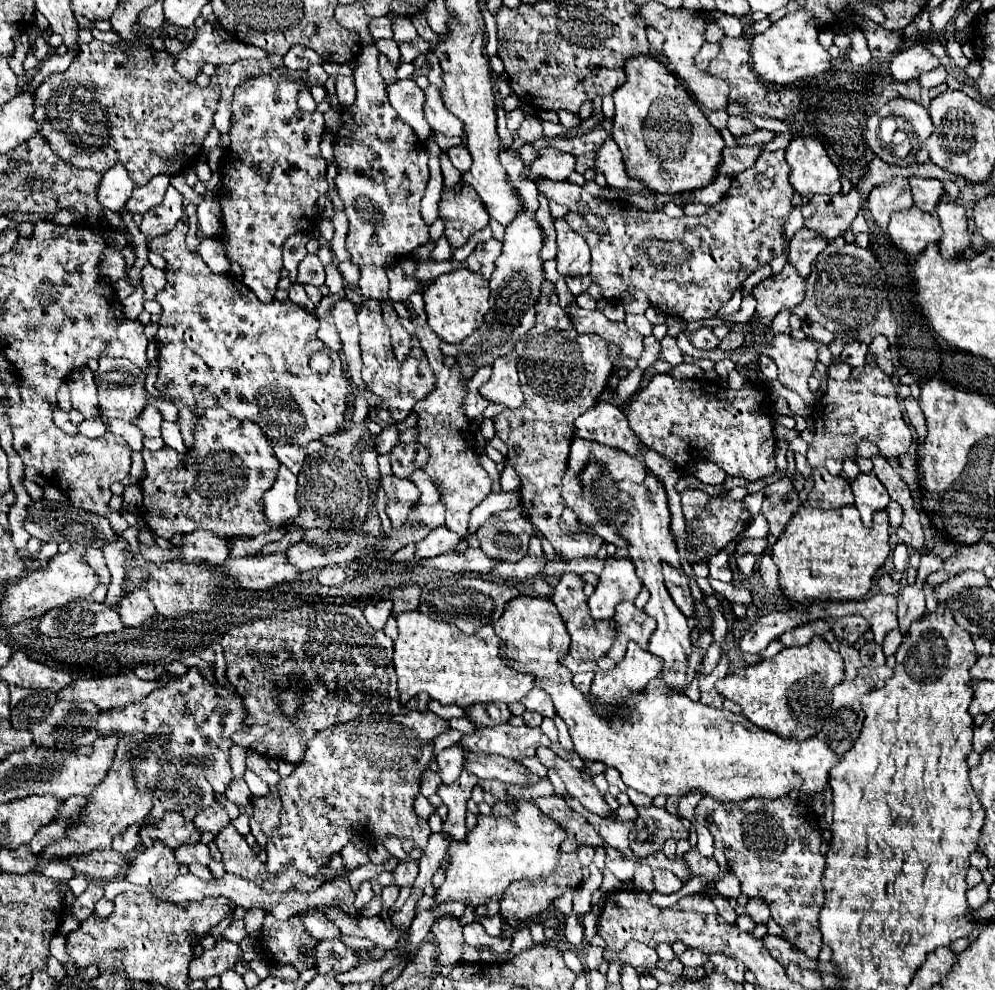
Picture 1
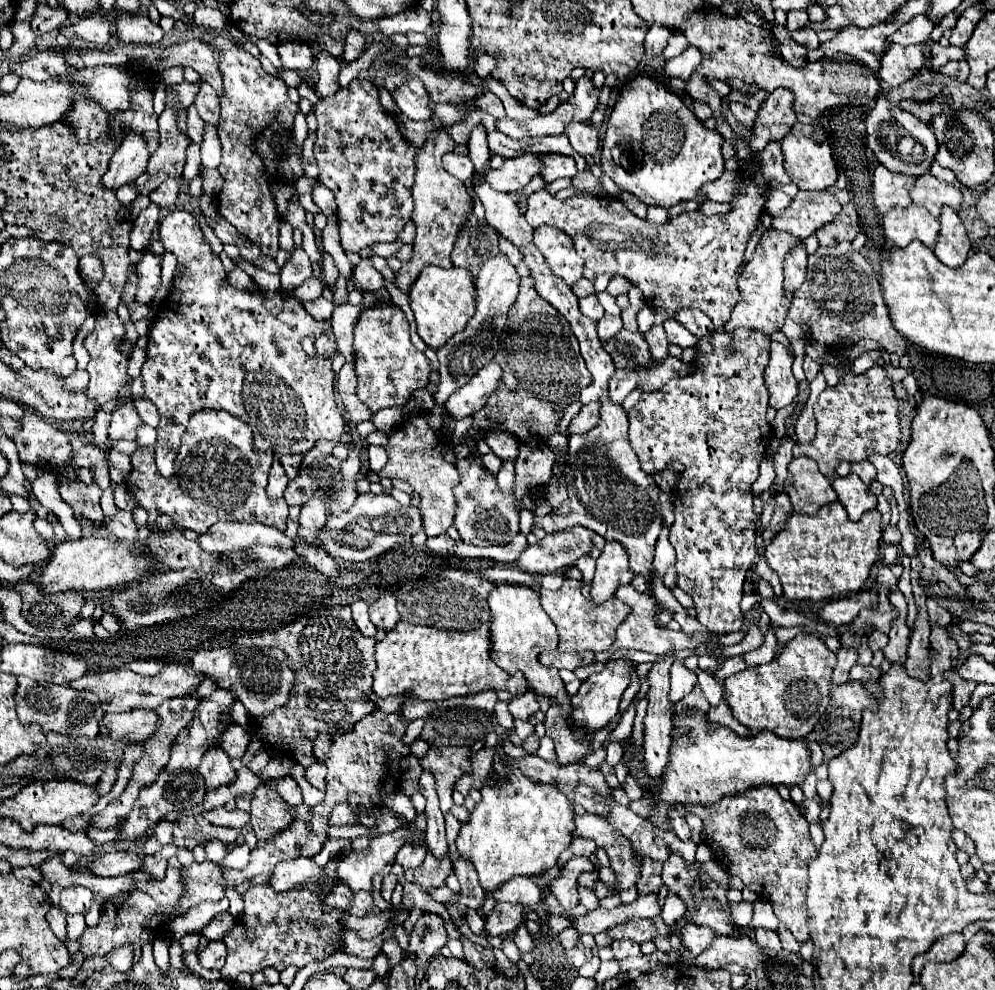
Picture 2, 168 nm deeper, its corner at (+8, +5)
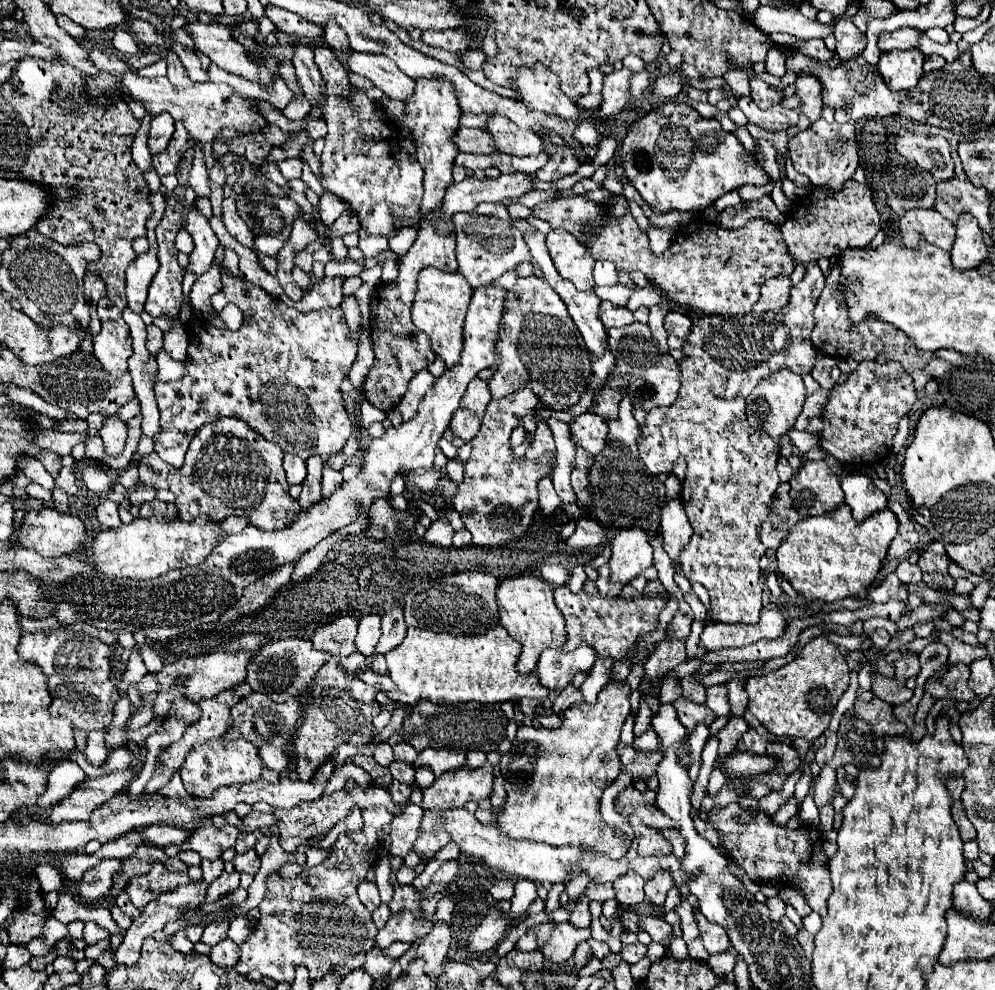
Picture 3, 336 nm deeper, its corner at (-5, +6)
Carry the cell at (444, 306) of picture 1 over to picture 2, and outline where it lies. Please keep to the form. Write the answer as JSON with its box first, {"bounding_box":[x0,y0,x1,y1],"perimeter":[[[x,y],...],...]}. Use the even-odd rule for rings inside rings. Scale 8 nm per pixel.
{"bounding_box":[409,267,477,349],"perimeter":[[[425,267],[409,289],[409,301],[415,313],[419,337],[433,349],[445,345],[447,339],[461,331],[467,325],[469,317],[473,317],[475,297],[477,289],[473,285],[473,275],[467,269]]]}

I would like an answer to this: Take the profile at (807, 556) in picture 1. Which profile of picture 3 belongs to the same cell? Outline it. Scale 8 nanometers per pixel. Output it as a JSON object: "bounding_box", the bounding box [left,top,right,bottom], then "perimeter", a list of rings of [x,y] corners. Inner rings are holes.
{"bounding_box":[776,504,898,602],"perimeter":[[[842,504],[828,514],[804,518],[794,524],[794,528],[790,528],[788,536],[776,550],[778,572],[808,602],[844,600],[848,596],[864,592],[874,582],[886,550],[896,534],[898,520],[888,508],[874,512],[864,522],[856,522],[850,514],[850,508]]]}

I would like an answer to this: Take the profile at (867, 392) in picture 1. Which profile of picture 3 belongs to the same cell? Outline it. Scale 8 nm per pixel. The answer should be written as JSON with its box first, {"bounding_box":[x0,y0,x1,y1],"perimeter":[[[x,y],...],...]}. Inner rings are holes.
{"bounding_box":[820,360,918,464],"perimeter":[[[864,360],[844,384],[838,384],[830,392],[822,412],[824,428],[820,432],[820,446],[844,464],[874,464],[888,456],[898,422],[912,410],[916,400],[918,394],[912,376],[900,364]]]}

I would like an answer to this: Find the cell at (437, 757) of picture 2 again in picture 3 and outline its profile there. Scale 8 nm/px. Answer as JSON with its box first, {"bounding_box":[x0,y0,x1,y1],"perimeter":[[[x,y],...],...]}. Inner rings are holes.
{"bounding_box":[412,748,456,776],"perimeter":[[[426,748],[422,752],[418,752],[416,760],[412,762],[414,768],[420,768],[420,766],[428,766],[434,776],[440,776],[448,770],[452,770],[456,764],[456,758],[452,760],[452,752],[440,752],[440,750],[434,750],[434,748]]]}

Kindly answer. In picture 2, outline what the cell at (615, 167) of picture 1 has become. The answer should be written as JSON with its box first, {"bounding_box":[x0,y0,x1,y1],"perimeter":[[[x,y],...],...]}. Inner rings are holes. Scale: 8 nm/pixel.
{"bounding_box":[565,123,599,157],"perimeter":[[[571,123],[565,131],[571,141],[571,147],[581,157],[595,157],[599,151],[599,133],[591,125],[585,123]]]}

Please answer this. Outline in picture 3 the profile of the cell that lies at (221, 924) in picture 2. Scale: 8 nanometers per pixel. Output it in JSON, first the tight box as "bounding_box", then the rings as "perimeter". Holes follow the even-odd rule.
{"bounding_box":[200,922,228,946],"perimeter":[[[222,922],[222,924],[210,924],[204,928],[204,934],[200,938],[200,942],[208,944],[208,946],[214,946],[218,944],[220,940],[224,940],[228,934],[228,922]]]}

